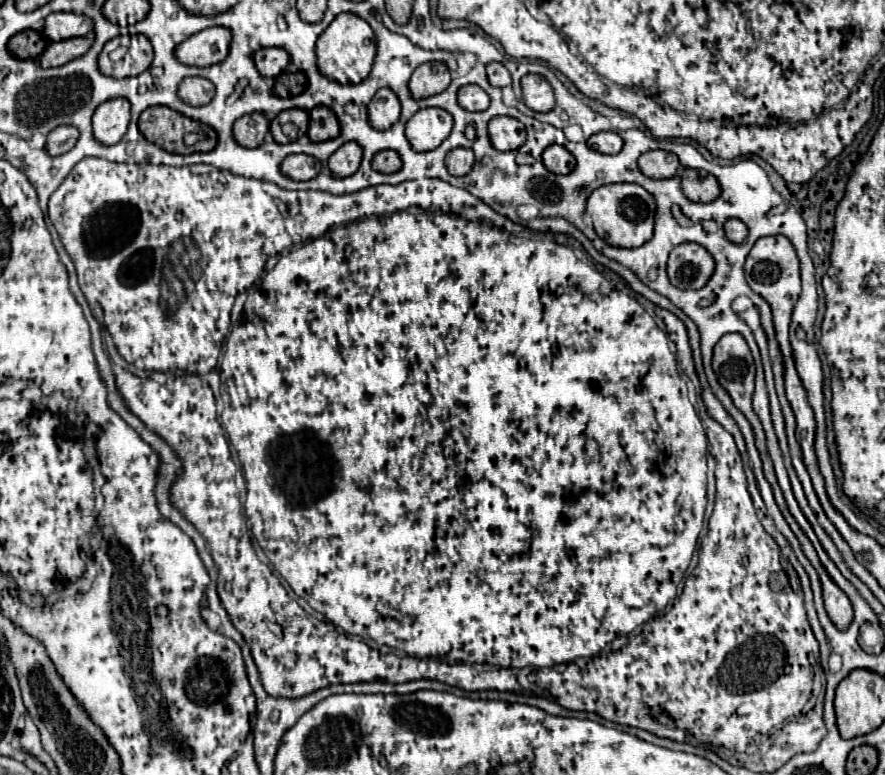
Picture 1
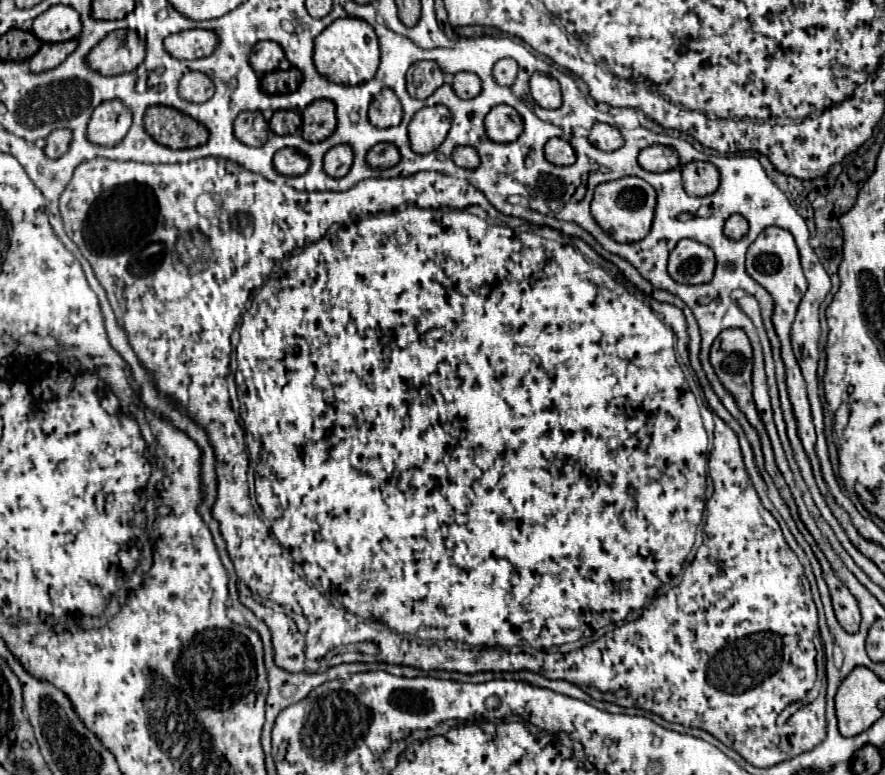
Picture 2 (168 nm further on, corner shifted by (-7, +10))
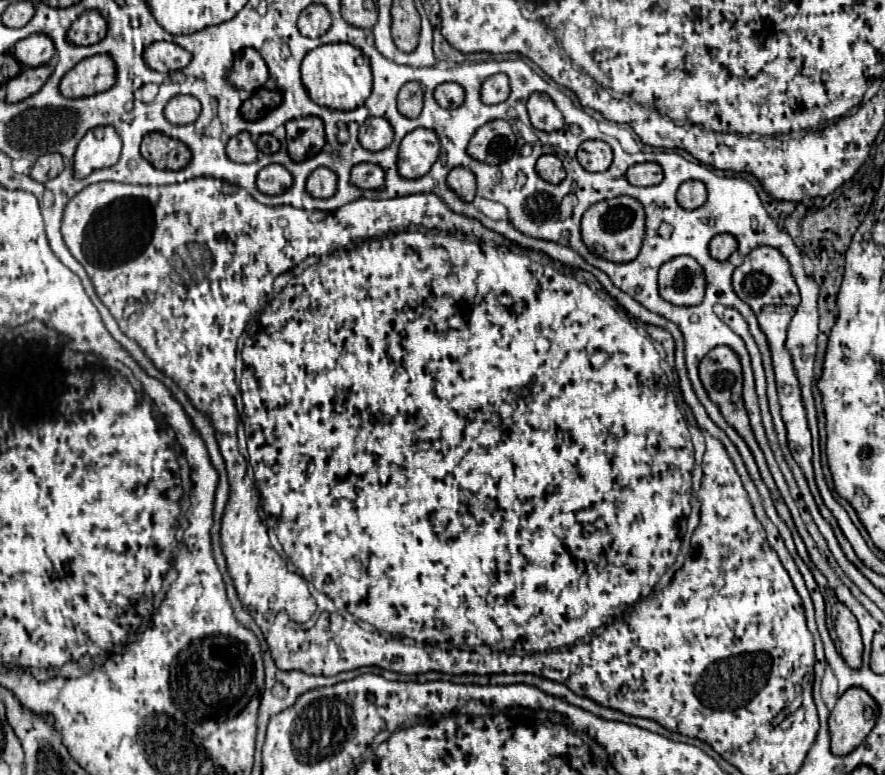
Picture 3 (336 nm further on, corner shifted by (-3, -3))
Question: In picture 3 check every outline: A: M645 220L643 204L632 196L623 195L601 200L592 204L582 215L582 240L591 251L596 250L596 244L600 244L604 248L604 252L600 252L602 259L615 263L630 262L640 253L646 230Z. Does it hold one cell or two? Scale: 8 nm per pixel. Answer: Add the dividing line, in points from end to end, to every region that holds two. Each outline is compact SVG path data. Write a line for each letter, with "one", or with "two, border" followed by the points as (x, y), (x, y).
A: one

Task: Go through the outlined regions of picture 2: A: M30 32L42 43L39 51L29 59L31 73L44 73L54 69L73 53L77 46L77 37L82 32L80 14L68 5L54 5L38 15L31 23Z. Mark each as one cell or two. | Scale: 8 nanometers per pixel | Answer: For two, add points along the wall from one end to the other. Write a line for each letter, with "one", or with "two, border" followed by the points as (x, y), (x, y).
A: two, border (76, 40), (72, 38), (61, 42), (44, 42), (42, 44)

